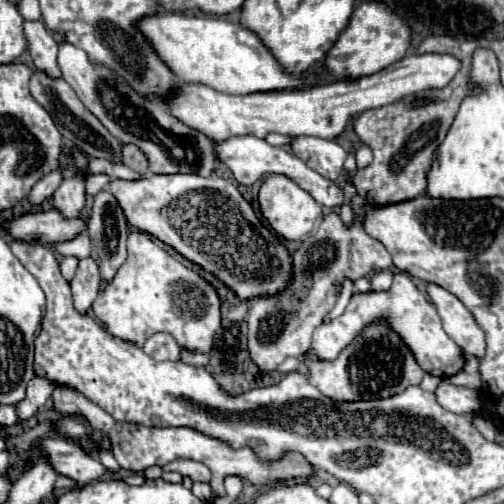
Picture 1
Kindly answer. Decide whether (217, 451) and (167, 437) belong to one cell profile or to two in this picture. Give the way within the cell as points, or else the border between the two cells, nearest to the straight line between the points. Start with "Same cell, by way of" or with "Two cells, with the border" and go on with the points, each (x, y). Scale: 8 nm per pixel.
Same cell, by way of (191, 446)

